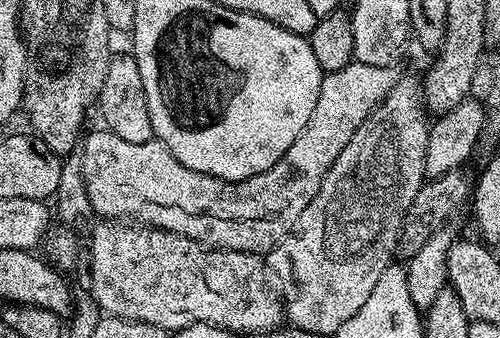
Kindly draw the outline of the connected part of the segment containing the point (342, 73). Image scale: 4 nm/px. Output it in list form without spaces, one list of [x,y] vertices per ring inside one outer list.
[[[353,62],[346,69],[327,72],[318,89],[318,101],[314,104],[314,113],[310,113],[310,121],[306,121],[306,129],[298,133],[294,145],[286,149],[286,153],[266,173],[258,173],[249,179],[237,183],[228,183],[206,173],[198,173],[194,169],[186,169],[161,139],[153,137],[150,141],[135,143],[122,141],[114,132],[107,129],[92,131],[83,136],[86,189],[90,197],[90,205],[97,216],[108,221],[132,221],[150,227],[161,227],[164,231],[178,233],[182,237],[190,237],[204,247],[218,251],[245,251],[251,255],[263,256],[278,246],[282,237],[290,233],[290,229],[302,217],[302,209],[314,201],[318,189],[324,180],[324,174],[334,165],[338,153],[346,149],[350,137],[366,121],[366,117],[394,89],[398,72],[395,66],[379,67]]]

